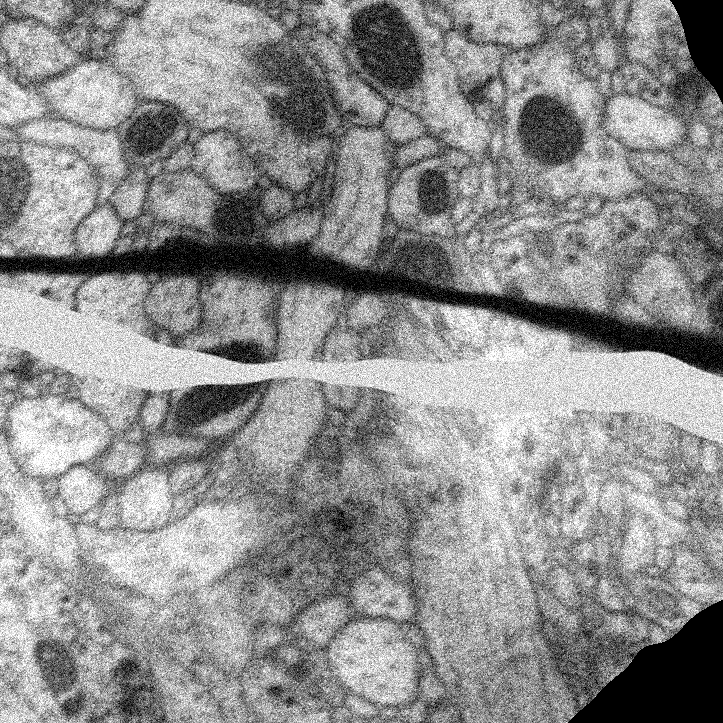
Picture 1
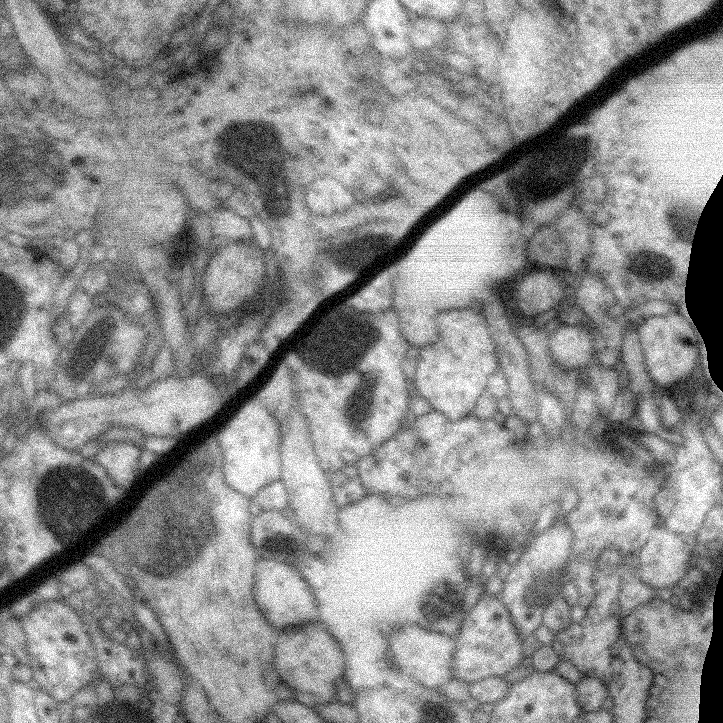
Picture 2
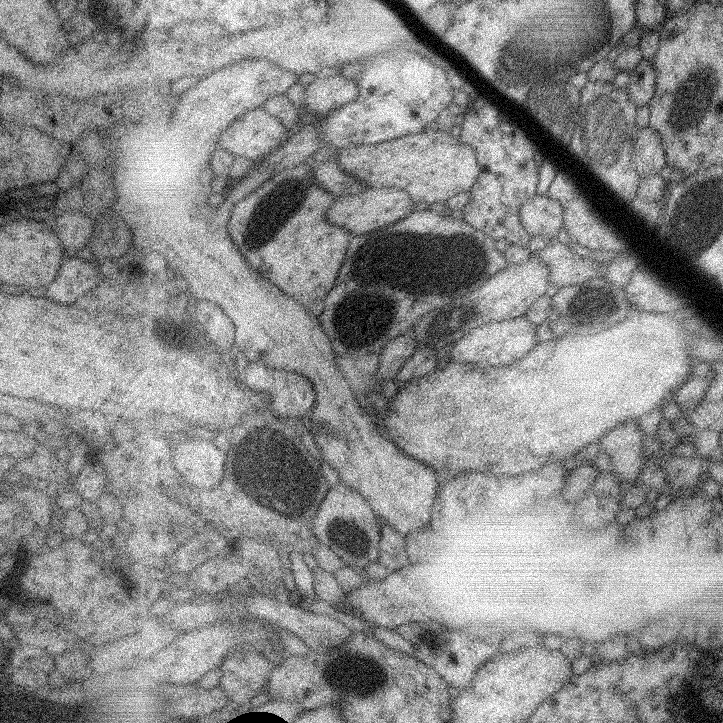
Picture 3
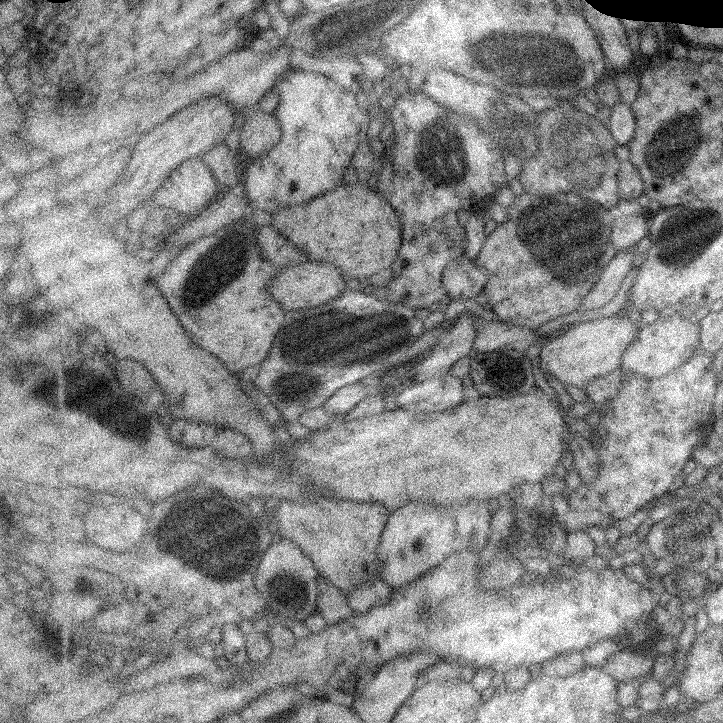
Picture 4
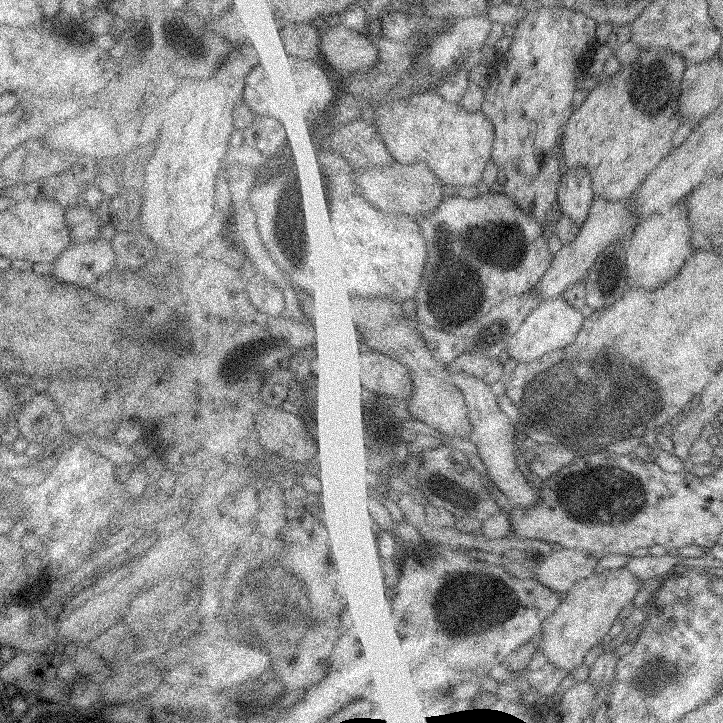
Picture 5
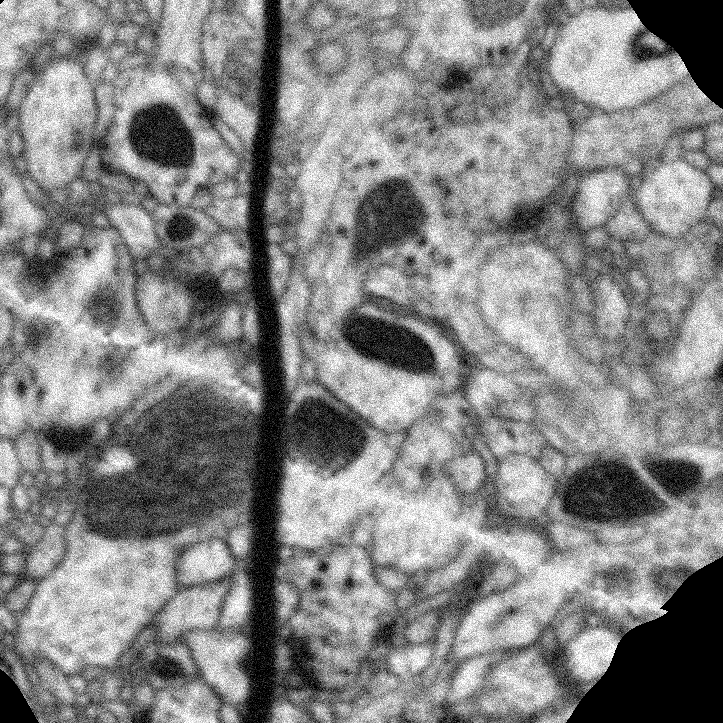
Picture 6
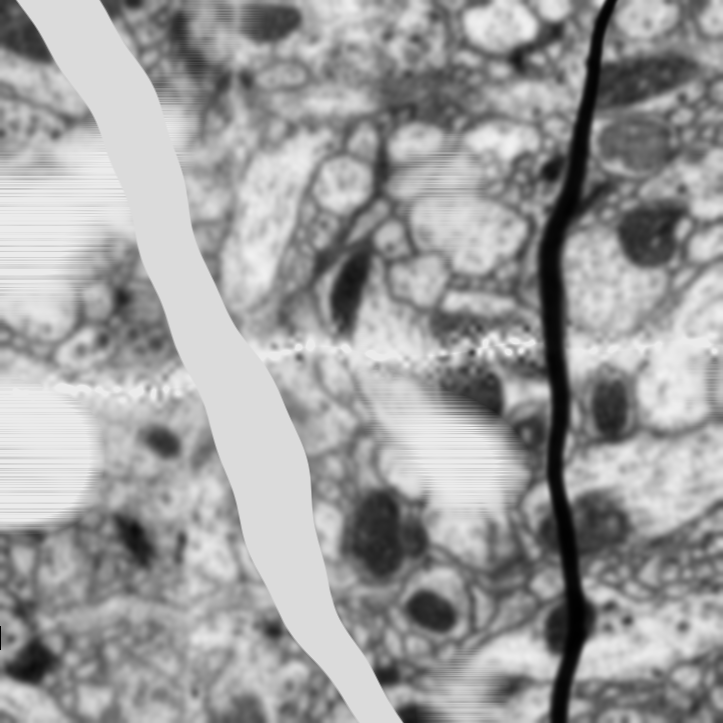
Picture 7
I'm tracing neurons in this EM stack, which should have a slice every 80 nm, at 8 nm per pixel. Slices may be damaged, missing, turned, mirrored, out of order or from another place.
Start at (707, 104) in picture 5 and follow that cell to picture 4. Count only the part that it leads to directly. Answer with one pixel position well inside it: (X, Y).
(629, 229)

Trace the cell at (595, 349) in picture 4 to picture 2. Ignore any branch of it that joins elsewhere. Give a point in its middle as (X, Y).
(282, 598)

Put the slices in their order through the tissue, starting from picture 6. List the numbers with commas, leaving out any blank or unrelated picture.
6, 2, 5, 7, 1, 3, 4

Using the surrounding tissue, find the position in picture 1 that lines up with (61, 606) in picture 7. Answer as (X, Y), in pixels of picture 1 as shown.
(636, 518)

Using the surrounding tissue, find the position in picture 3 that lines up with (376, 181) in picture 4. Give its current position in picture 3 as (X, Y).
(457, 131)

